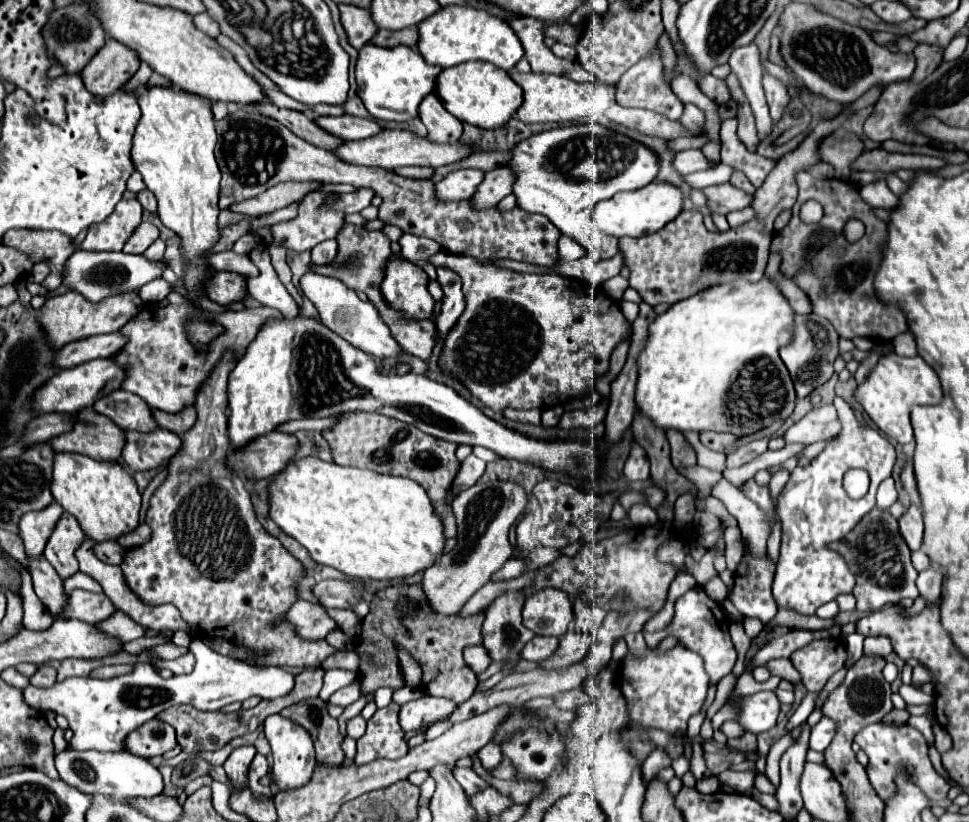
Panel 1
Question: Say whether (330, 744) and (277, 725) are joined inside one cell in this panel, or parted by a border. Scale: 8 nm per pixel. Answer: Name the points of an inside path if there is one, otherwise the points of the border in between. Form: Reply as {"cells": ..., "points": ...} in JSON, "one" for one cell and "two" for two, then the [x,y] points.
{"cells":"two","points":[[280,713],[287,719],[294,720],[294,722],[297,722],[310,732],[310,736],[312,736],[315,744],[317,761]]}

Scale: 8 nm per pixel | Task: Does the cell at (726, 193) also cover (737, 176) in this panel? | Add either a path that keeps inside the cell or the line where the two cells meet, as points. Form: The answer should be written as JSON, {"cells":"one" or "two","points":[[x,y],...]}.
{"cells":"two","points":[[729,182],[730,184],[732,184],[732,186],[735,186],[736,188],[739,188],[740,190],[746,192],[746,194],[753,195]]}

